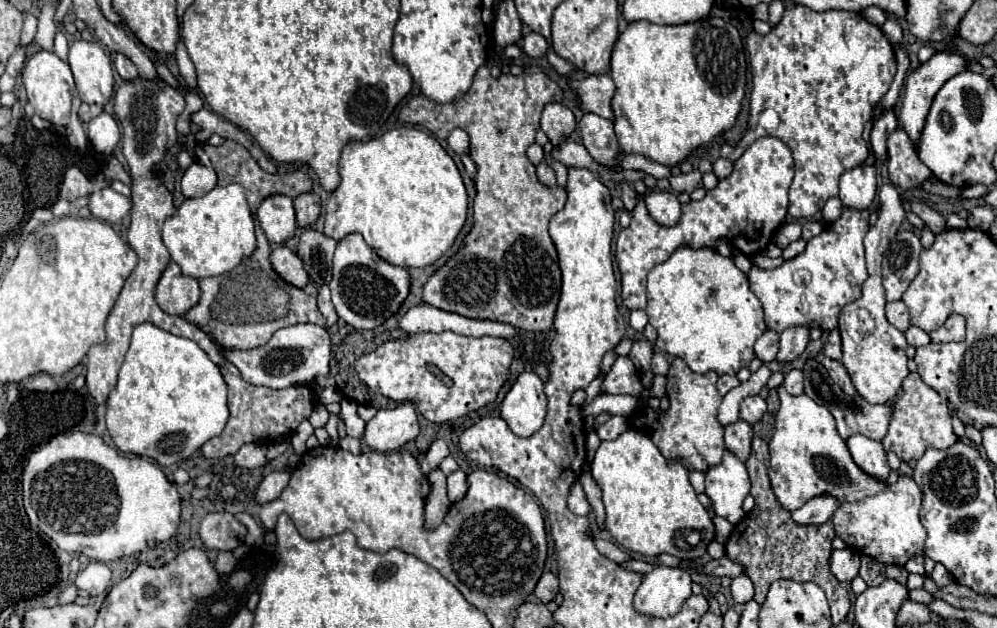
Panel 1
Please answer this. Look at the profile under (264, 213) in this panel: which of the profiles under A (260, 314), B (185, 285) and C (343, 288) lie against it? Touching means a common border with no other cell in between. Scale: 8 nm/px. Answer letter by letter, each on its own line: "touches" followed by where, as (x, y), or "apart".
A: touches (264, 233)
B: apart
C: apart

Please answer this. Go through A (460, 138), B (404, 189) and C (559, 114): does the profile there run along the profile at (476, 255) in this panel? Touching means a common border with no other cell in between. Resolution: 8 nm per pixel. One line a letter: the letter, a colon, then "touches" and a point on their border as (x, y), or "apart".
A: touches (466, 132)
B: touches (421, 128)
C: touches (542, 111)

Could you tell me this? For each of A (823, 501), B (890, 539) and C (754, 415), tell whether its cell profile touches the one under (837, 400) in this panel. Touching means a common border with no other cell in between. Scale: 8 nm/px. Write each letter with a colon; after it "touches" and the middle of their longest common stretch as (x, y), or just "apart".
A: apart
B: touches (830, 414)
C: apart

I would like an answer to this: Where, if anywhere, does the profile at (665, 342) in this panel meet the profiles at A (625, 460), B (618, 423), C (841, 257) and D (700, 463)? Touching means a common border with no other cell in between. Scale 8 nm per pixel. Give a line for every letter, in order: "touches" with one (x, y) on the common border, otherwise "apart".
A: apart
B: apart
C: touches (756, 298)
D: touches (692, 370)

